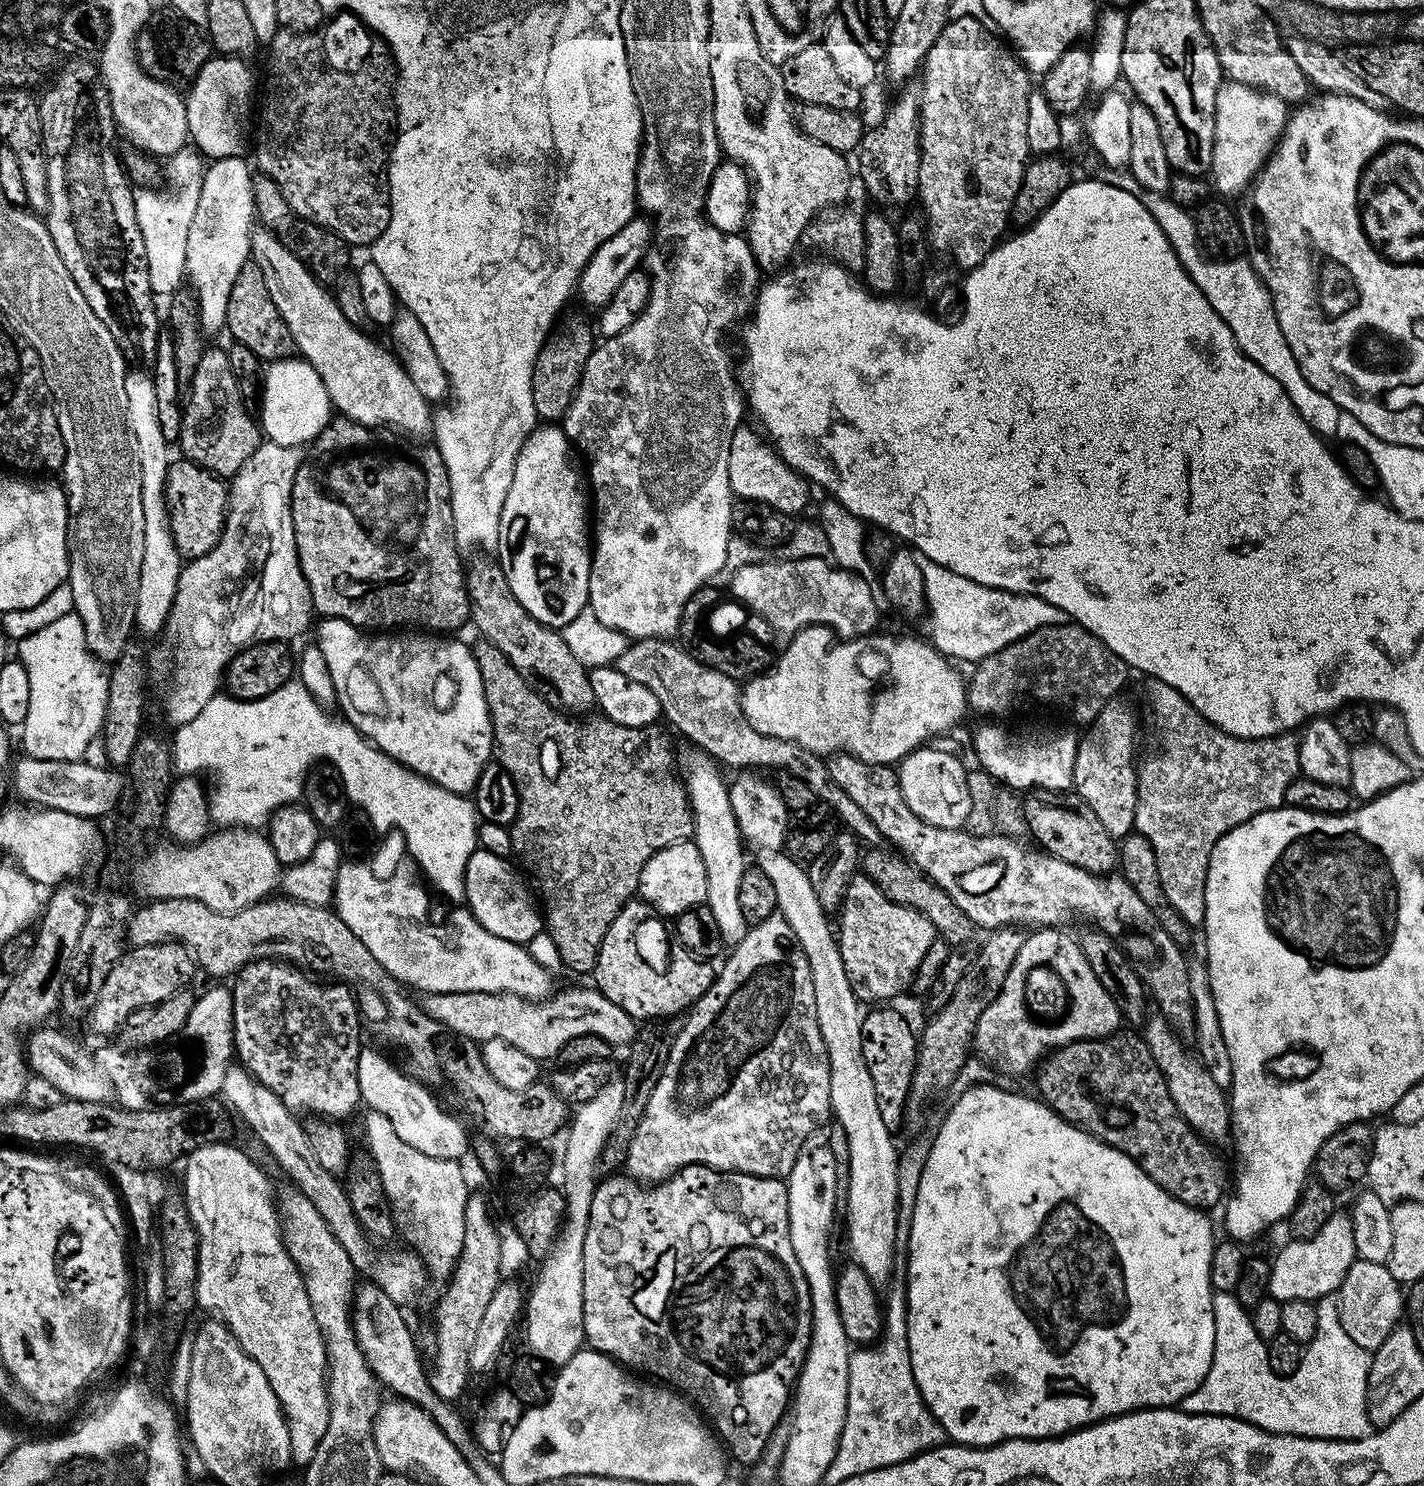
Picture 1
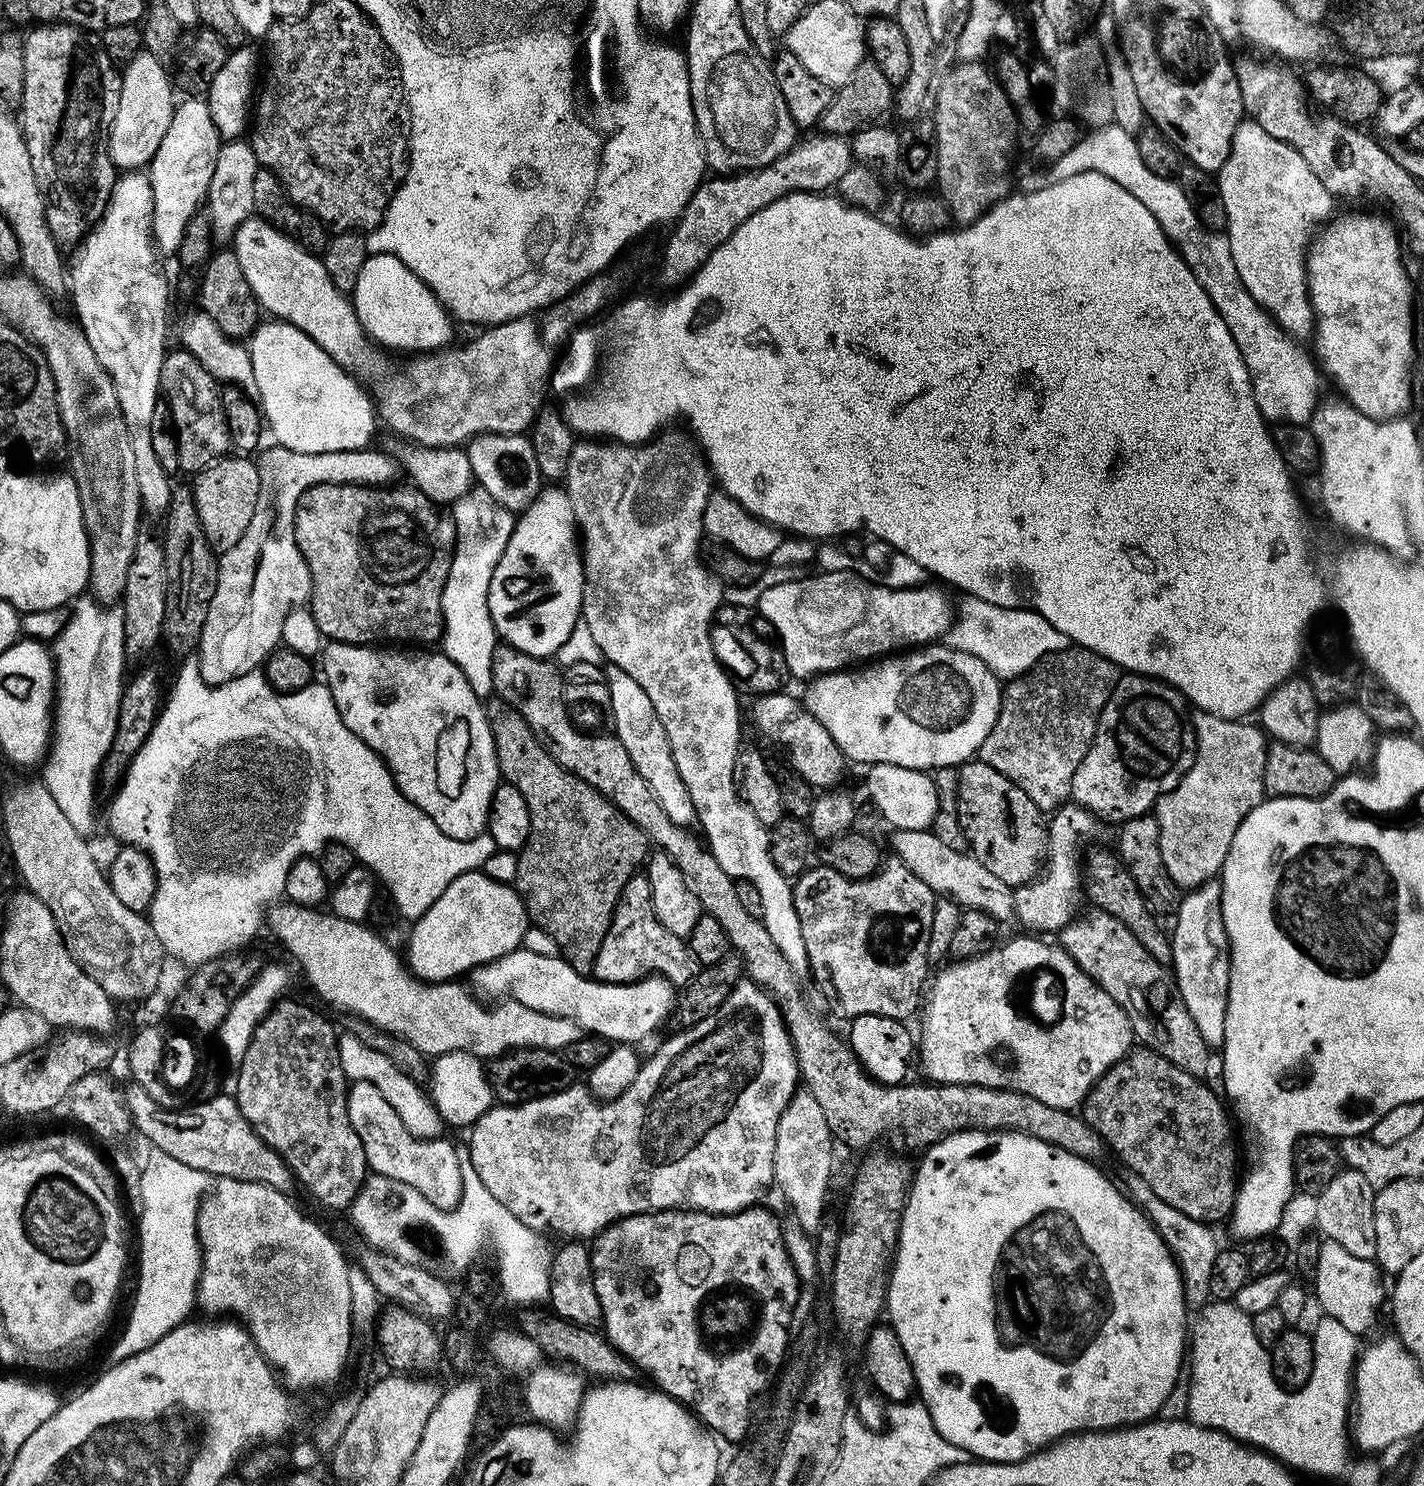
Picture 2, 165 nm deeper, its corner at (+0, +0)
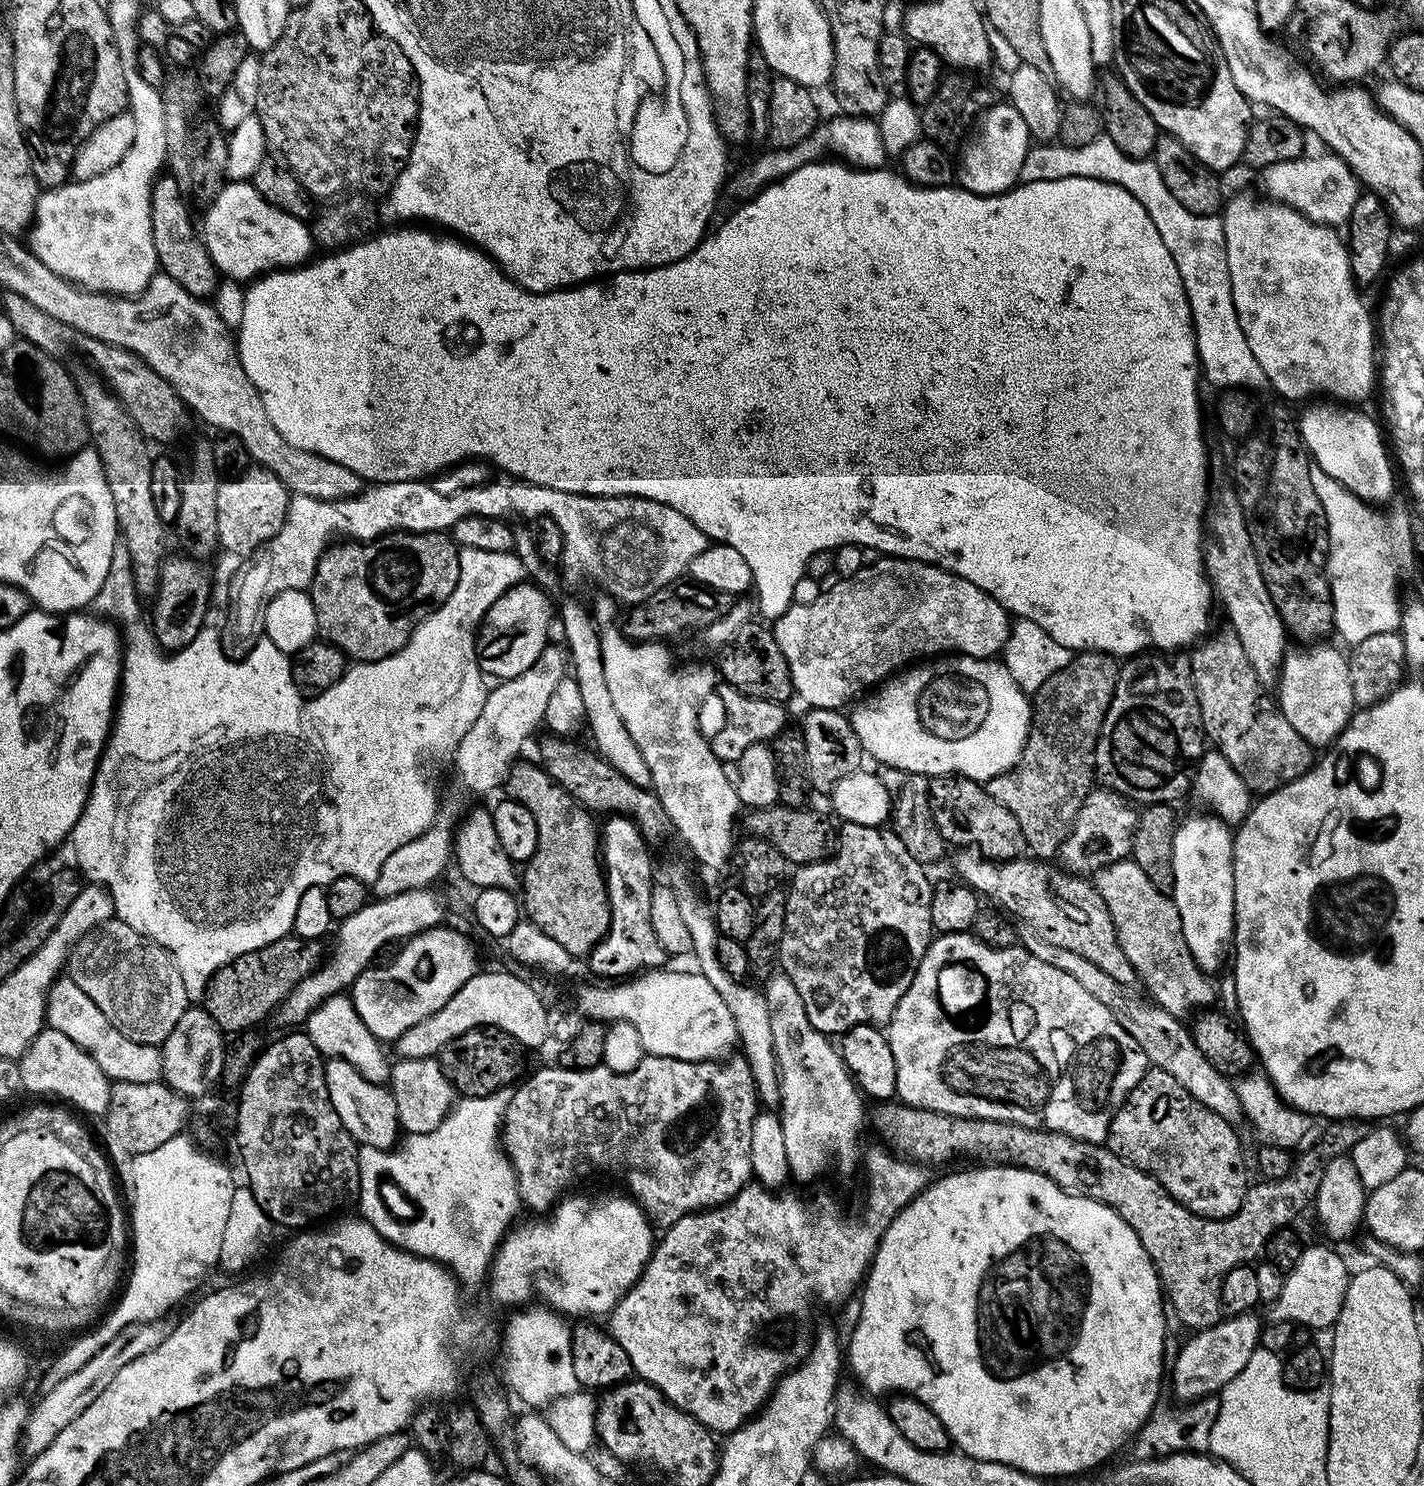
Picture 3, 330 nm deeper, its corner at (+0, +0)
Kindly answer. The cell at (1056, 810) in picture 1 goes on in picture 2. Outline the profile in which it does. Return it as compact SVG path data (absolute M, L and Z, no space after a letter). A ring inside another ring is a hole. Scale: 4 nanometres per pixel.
M1115 851L1092 852L1089 856L1087 853L1082 872L1087 880L1087 899L1089 896L1096 903L1095 907L1099 911L1118 918L1118 922L1122 922L1122 926L1126 926L1130 930L1130 934L1134 934L1134 938L1138 938L1138 942L1142 942L1142 946L1146 946L1146 950L1162 967L1171 969L1174 962L1174 950L1169 933L1167 931L1164 933L1160 929L1161 921L1150 911L1148 903L1142 898L1134 878L1128 873L1124 863L1120 861L1119 855Z

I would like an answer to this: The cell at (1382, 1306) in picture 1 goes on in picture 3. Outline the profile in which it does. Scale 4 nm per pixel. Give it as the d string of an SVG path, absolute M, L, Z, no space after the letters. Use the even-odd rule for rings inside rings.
M1305 1247L1302 1258L1298 1258L1296 1265L1286 1273L1284 1285L1282 1286L1282 1294L1278 1294L1278 1298L1267 1309L1267 1319L1269 1321L1288 1320L1293 1326L1305 1324L1308 1328L1331 1329L1342 1310L1342 1302L1346 1298L1349 1279L1350 1271L1348 1272L1348 1264L1334 1249Z

